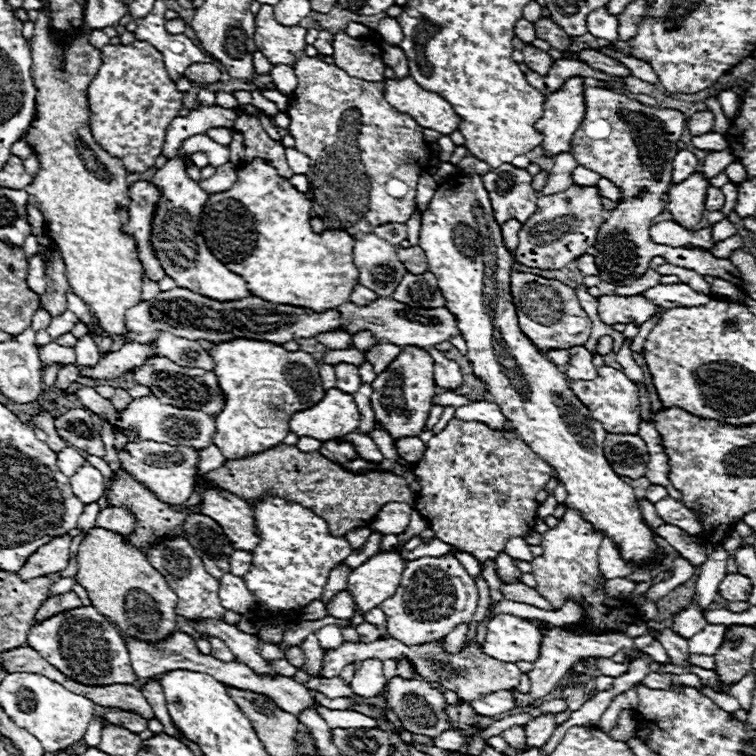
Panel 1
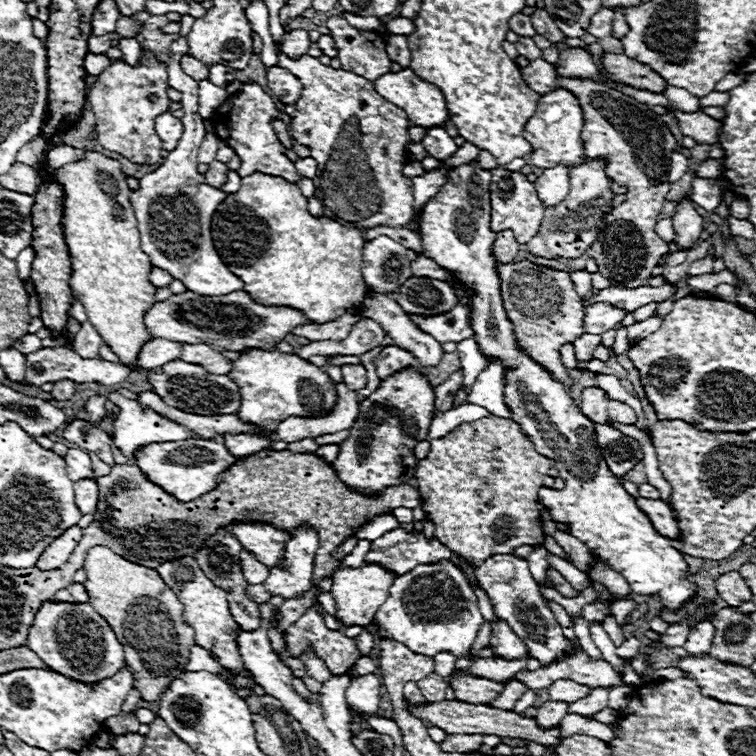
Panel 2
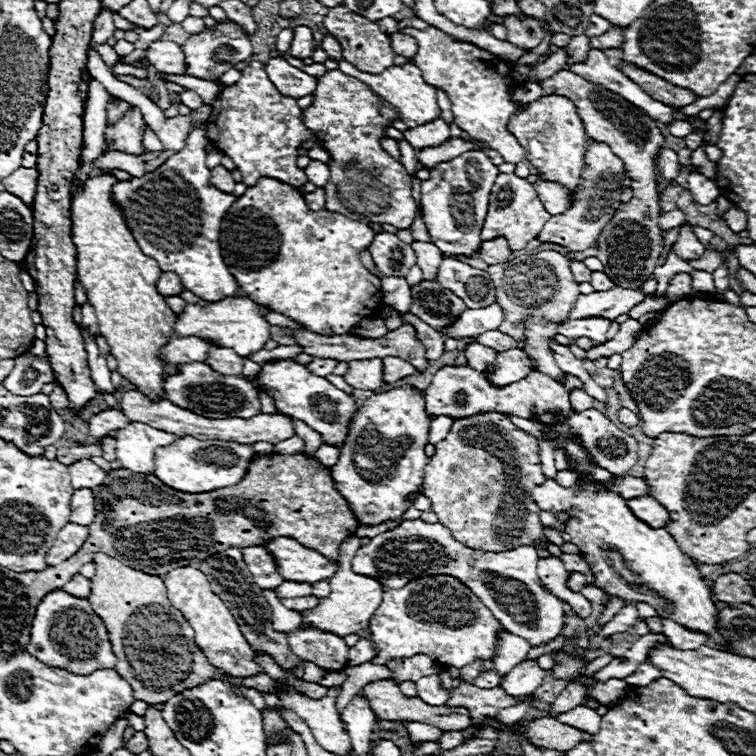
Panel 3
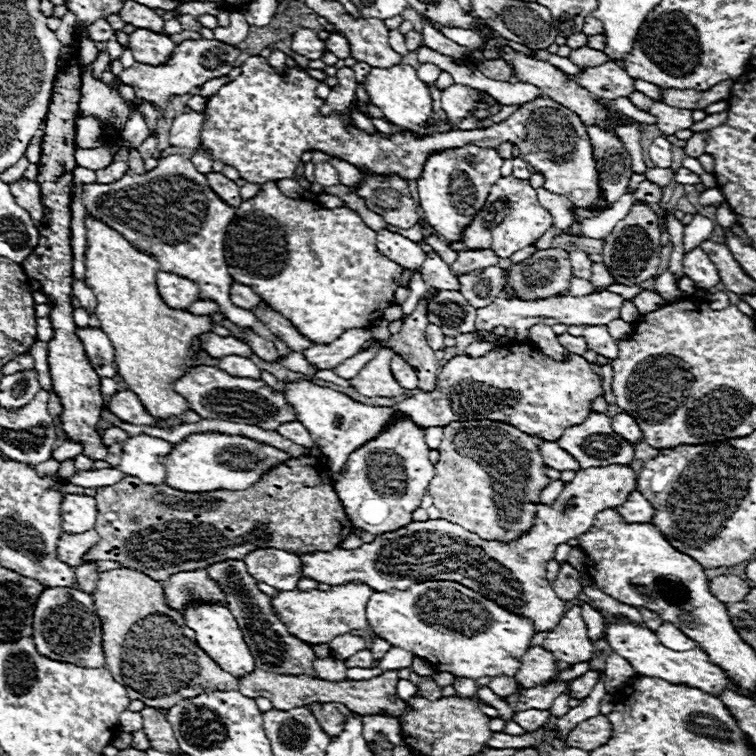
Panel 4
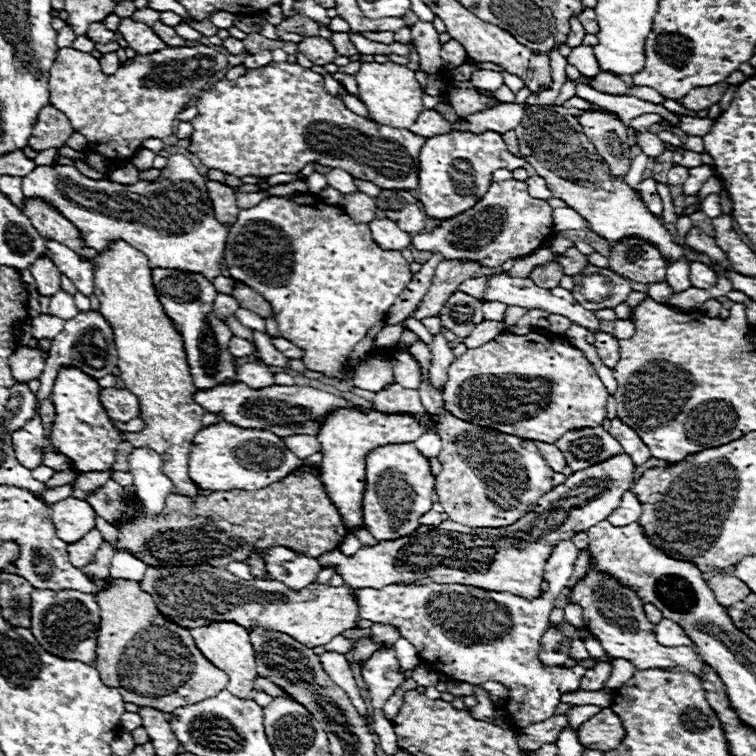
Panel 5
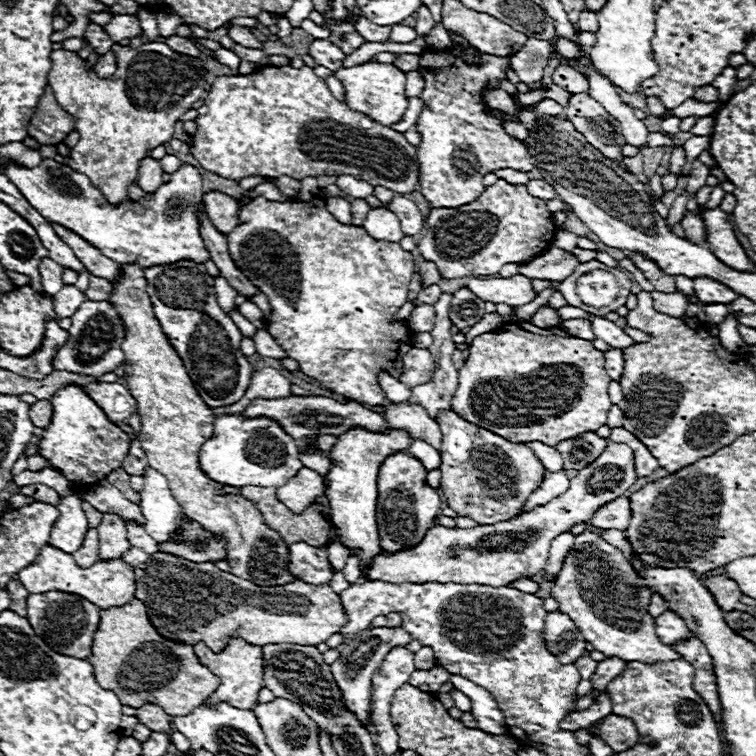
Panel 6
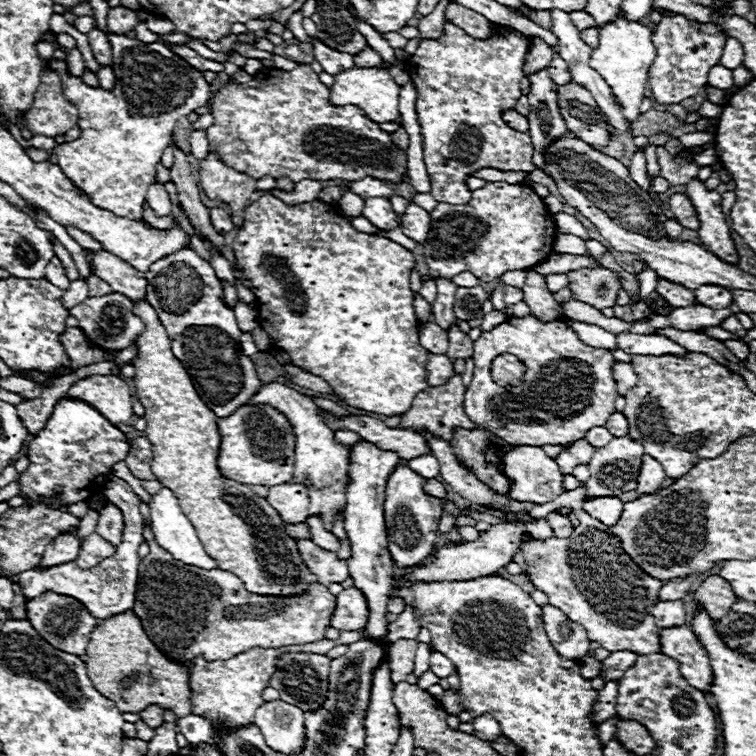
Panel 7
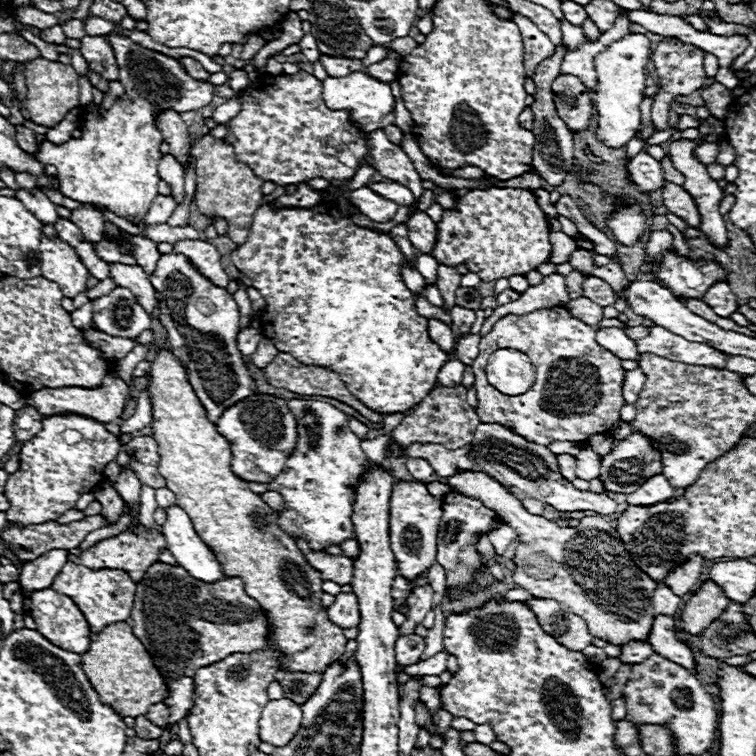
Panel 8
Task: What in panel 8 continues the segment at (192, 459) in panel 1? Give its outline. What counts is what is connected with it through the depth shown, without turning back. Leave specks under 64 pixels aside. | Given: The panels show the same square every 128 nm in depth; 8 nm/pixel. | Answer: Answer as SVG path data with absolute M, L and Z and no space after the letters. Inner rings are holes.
M260 392L228 408L216 426L220 434L224 434L224 438L230 442L232 472L246 482L272 482L284 470L284 462L294 450L298 438L296 418L290 416L290 410L280 406L280 402L270 402L270 396Z

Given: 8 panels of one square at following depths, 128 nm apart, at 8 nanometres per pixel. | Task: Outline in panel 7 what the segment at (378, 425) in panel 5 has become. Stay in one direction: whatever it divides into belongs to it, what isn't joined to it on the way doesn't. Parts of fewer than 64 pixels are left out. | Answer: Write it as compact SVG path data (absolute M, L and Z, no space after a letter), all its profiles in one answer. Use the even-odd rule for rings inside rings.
M360 438L350 446L350 466L348 466L348 484L344 488L346 506L344 506L344 530L350 540L352 556L348 558L350 576L358 590L364 590L364 596L370 604L370 620L364 632L368 638L384 638L386 634L386 606L390 600L388 590L392 590L394 580L394 562L388 552L388 534L384 522L384 490L386 480L394 466L400 462L396 452L378 448L376 444Z

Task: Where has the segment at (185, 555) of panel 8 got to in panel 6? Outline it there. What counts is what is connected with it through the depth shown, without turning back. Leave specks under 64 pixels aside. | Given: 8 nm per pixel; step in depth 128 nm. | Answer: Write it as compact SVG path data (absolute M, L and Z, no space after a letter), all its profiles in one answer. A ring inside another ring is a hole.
M146 466L142 478L144 478L144 488L140 490L140 498L142 498L140 510L146 518L146 532L156 542L168 540L170 532L174 532L182 524L180 522L182 508L174 500L168 488L168 480L158 470Z

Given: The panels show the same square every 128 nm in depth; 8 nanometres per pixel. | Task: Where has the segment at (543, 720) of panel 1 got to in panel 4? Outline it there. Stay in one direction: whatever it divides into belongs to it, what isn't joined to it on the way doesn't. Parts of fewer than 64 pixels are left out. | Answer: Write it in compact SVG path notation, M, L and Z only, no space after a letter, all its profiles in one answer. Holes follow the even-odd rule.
M588 670L584 676L576 678L570 686L570 698L576 698L576 700L582 700L590 694L590 690L594 688L598 680L598 670Z

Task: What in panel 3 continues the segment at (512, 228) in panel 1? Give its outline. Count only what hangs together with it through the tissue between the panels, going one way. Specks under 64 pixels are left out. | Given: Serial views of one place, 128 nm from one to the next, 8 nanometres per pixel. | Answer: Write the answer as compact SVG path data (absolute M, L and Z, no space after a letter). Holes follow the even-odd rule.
M502 236L494 238L494 240L488 240L482 244L480 248L480 254L476 254L478 258L482 258L486 264L500 264L500 262L508 262L508 256L512 254L510 246L508 246L508 240Z

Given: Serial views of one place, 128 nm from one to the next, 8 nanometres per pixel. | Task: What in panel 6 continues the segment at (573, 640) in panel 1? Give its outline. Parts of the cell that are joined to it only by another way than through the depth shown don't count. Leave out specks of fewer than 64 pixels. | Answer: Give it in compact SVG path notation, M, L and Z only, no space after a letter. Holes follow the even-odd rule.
M608 442L604 454L600 454L600 458L596 458L596 462L592 462L592 466L586 466L584 470L580 470L578 476L570 480L570 488L562 496L552 498L550 502L546 502L530 512L522 512L520 516L516 516L508 522L498 522L498 524L490 524L490 526L474 526L474 528L432 526L416 546L404 548L398 552L380 552L378 556L374 556L362 578L392 582L392 584L402 584L402 582L468 582L468 584L486 584L486 586L508 586L514 580L538 574L546 564L550 542L556 536L560 536L562 532L568 532L574 524L590 524L594 512L600 506L620 498L634 482L636 482L636 472L634 472L632 450L624 444Z

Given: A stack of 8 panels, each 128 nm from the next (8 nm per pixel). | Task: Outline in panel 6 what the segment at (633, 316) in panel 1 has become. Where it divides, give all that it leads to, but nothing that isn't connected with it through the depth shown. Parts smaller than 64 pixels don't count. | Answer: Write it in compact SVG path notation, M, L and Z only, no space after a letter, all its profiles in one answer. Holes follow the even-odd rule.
M610 348L604 352L604 368L612 380L620 380L622 370L624 370L624 356L620 348Z

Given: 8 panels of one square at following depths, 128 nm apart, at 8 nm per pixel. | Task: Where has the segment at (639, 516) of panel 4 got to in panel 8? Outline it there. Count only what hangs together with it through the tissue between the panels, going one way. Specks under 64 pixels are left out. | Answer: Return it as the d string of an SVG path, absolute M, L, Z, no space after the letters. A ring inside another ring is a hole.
M480 424L474 432L472 444L460 448L460 450L446 450L440 444L420 444L414 442L408 448L398 446L394 440L388 442L392 448L394 456L408 456L408 458L424 458L430 462L430 466L436 470L438 476L452 476L456 470L482 470L488 476L496 478L510 494L514 494L518 500L524 498L534 498L544 504L554 506L556 510L562 512L584 512L592 510L602 516L610 516L616 512L616 502L606 496L606 494L596 494L596 492L582 492L576 490L558 470L556 464L556 454L548 450L548 446L536 446L532 442L524 442L518 434L512 434L512 430L496 424Z

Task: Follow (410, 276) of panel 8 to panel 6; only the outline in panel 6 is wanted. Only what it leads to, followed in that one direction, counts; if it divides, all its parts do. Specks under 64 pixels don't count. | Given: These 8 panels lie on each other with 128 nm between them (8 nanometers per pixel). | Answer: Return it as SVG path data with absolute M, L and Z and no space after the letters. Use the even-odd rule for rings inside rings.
M422 304L416 306L410 314L410 330L412 332L430 332L434 326L434 306Z

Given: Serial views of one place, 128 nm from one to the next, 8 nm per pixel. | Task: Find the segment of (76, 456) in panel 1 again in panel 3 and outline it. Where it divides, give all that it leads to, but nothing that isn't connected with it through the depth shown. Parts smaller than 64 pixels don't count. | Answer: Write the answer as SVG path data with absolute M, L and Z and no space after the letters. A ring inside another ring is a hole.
M82 458L74 464L68 466L70 478L72 478L72 486L80 488L80 486L100 486L100 482L104 482L106 472L102 472L102 468L98 468L90 458Z

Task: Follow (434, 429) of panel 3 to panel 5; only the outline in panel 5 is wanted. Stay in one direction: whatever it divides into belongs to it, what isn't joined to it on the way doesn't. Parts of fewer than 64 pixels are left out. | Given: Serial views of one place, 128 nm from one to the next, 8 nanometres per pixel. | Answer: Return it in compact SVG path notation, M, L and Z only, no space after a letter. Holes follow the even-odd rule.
M426 432L422 434L416 442L416 448L426 456L426 458L434 458L440 454L440 448L442 448L442 440L436 432Z

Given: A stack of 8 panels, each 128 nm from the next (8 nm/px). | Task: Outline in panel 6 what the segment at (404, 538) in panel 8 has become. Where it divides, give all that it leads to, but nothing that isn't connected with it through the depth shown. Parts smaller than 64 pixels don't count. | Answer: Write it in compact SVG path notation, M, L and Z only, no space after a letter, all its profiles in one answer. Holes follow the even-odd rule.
M396 452L388 456L380 468L378 490L380 500L376 510L376 522L382 550L400 550L420 542L426 530L434 526L434 518L440 514L442 504L438 492L426 482L426 470L422 462L408 452Z

